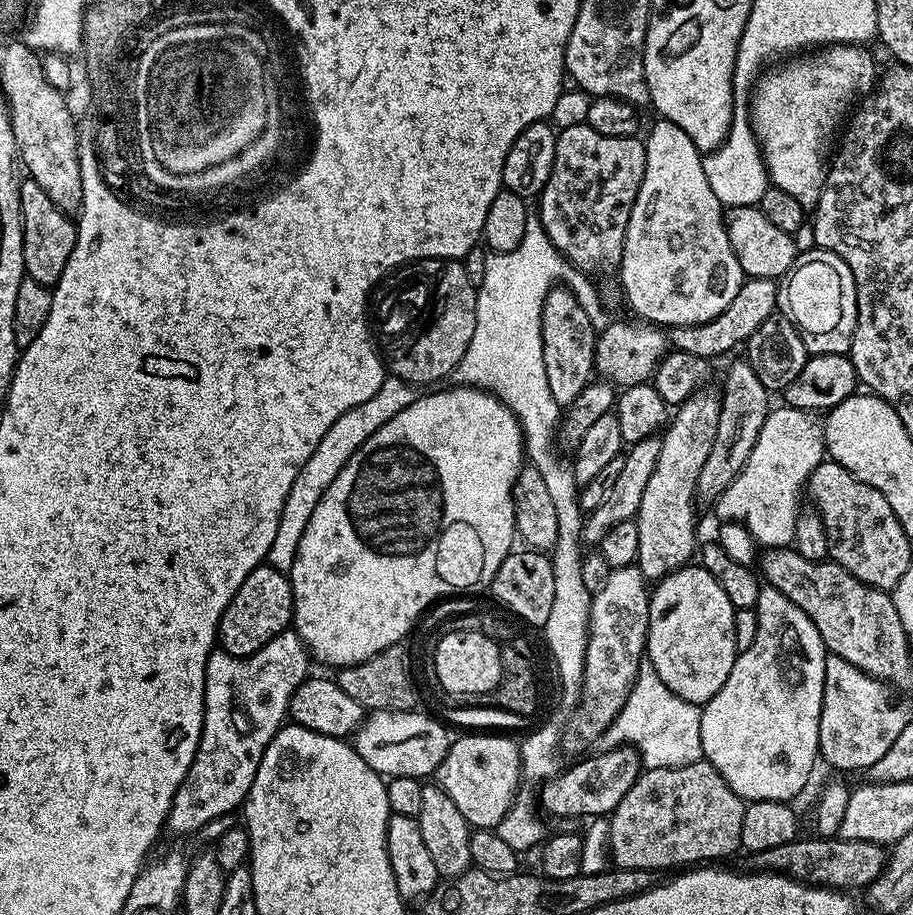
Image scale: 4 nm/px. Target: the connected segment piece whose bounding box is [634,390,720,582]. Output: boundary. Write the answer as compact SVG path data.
M708 391L695 392L685 404L679 405L670 423L663 429L658 463L642 494L642 506L638 506L634 517L638 526L638 565L648 582L659 582L664 576L685 567L698 548L696 487L702 466L706 466L706 458L710 458L714 438L718 438L720 413L719 395Z

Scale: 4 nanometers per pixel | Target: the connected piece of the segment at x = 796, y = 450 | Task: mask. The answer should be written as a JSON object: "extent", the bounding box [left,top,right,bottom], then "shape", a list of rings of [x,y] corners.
{"extent":[714,406,826,549],"shape":[[[787,406],[773,407],[768,413],[766,422],[762,422],[762,430],[758,434],[758,442],[754,442],[754,450],[750,450],[750,458],[746,458],[746,466],[742,466],[742,470],[738,474],[738,478],[734,478],[734,482],[730,482],[730,486],[726,486],[726,490],[716,499],[714,511],[720,516],[728,516],[724,518],[731,518],[733,521],[743,524],[744,529],[751,534],[752,539],[756,541],[757,545],[763,546],[765,549],[770,548],[786,548],[789,547],[794,538],[794,530],[796,529],[796,517],[801,511],[800,492],[802,496],[802,489],[807,485],[810,474],[826,459],[826,449],[824,446],[824,425],[818,419],[815,420],[811,411],[802,408],[789,408]]]}

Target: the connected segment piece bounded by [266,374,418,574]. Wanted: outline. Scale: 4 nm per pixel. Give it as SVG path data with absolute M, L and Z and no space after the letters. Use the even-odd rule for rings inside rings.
M385 375L382 386L378 386L378 394L366 398L362 406L354 406L354 410L346 410L346 414L342 414L342 418L338 418L338 422L334 422L334 426L330 426L326 434L322 434L322 442L318 442L318 450L314 450L314 454L306 458L306 462L298 470L298 478L294 478L294 486L290 486L286 506L282 506L282 518L278 518L278 530L274 534L274 542L268 551L266 562L269 566L285 574L291 573L294 558L298 554L298 542L302 542L302 534L306 534L306 522L310 522L310 514L314 514L314 506L318 506L322 494L326 494L330 482L338 478L342 466L346 466L346 462L356 453L358 446L362 446L362 442L366 442L366 438L374 434L374 430L386 426L386 422L390 422L394 414L406 410L406 406L410 406L417 399L418 392L413 385L405 380L399 380L397 376Z

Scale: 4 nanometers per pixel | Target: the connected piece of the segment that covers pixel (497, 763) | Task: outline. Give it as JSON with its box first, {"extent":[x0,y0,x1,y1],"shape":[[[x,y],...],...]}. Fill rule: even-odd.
{"extent":[434,734,521,830],"shape":[[[466,734],[451,741],[448,746],[446,758],[436,768],[434,773],[435,783],[439,784],[446,794],[450,794],[454,806],[462,810],[462,818],[468,820],[473,829],[490,828],[495,830],[498,822],[512,809],[512,802],[521,787],[520,778],[520,746],[508,734]]]}

